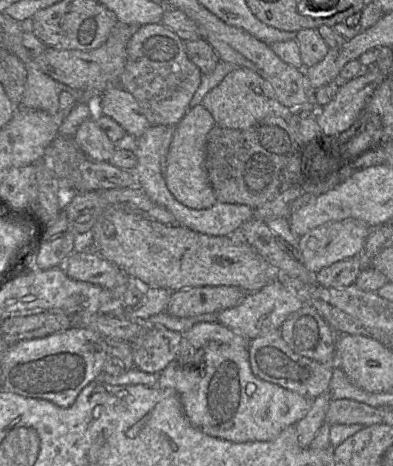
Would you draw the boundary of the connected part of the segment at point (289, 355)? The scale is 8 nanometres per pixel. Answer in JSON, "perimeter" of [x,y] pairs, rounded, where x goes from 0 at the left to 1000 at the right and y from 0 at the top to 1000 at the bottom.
{"perimeter":[[[712,704],[639,730],[631,751],[639,794],[656,811],[753,841],[789,858],[835,839],[852,783],[819,781],[751,758],[718,725]]]}

